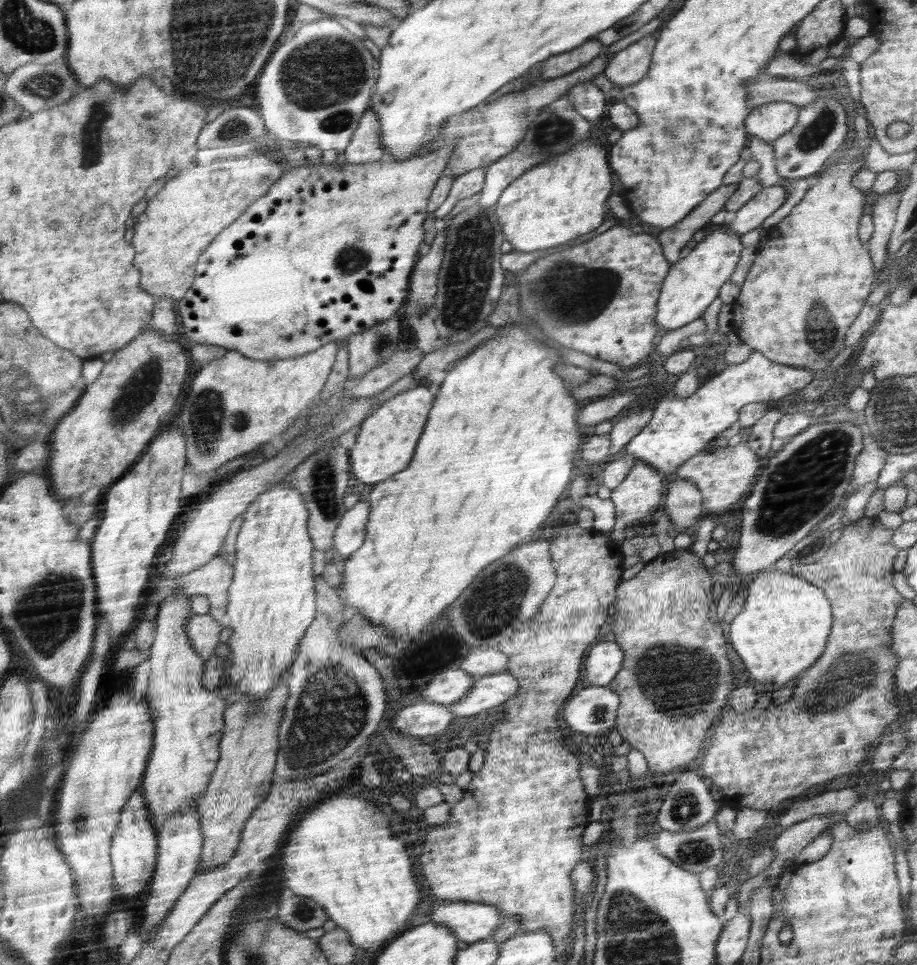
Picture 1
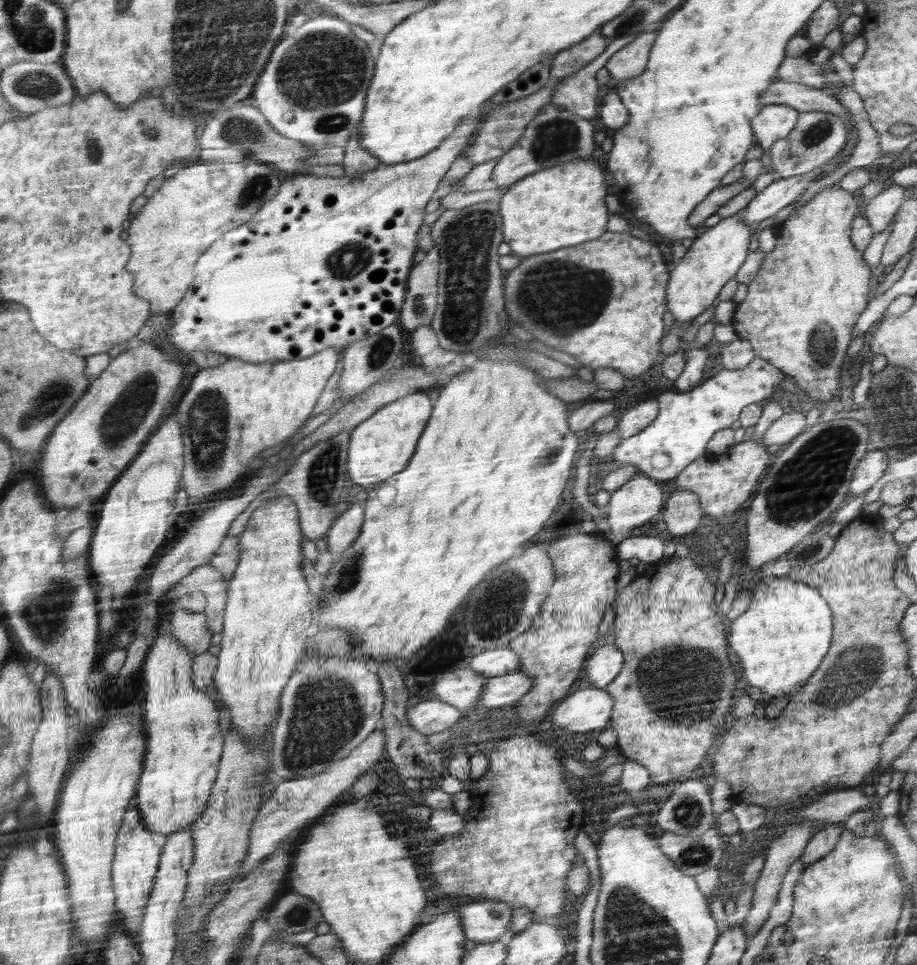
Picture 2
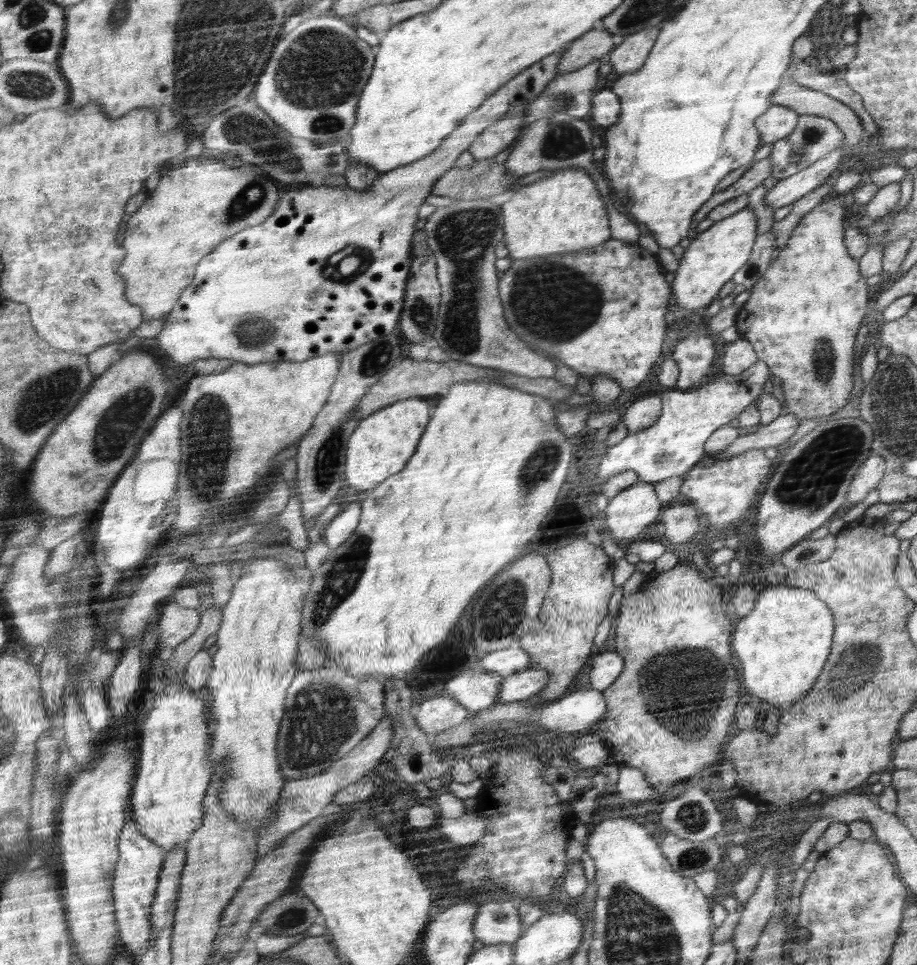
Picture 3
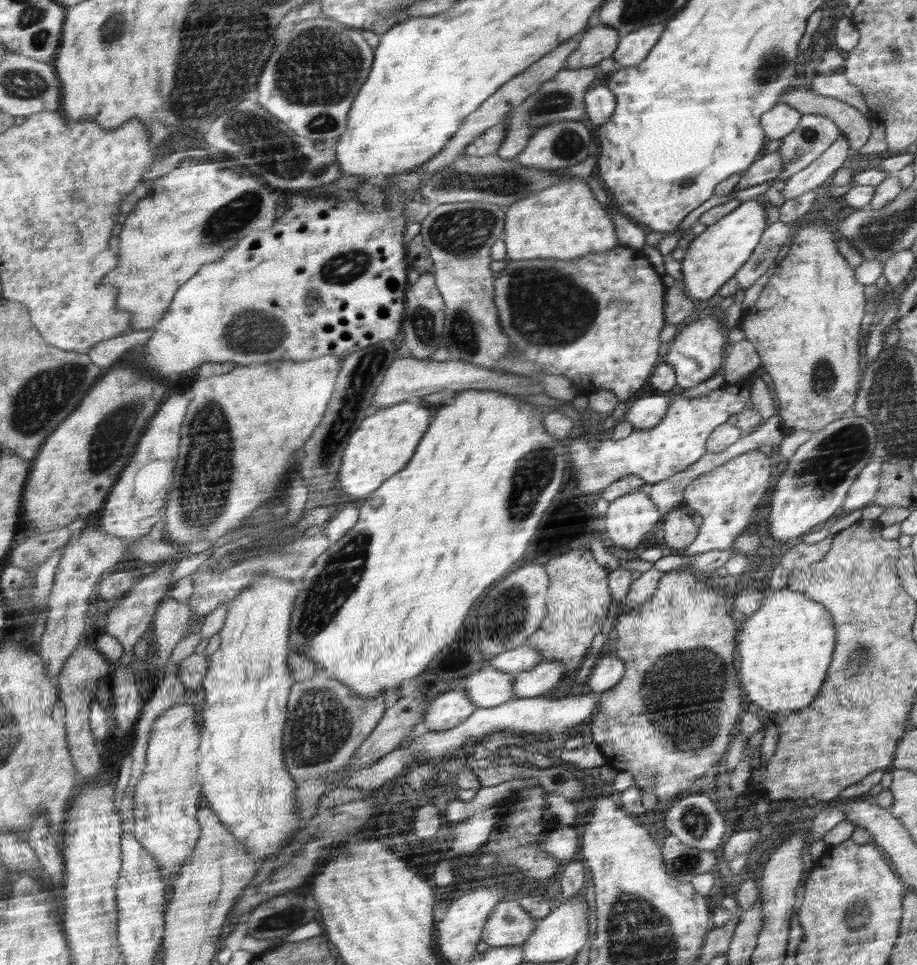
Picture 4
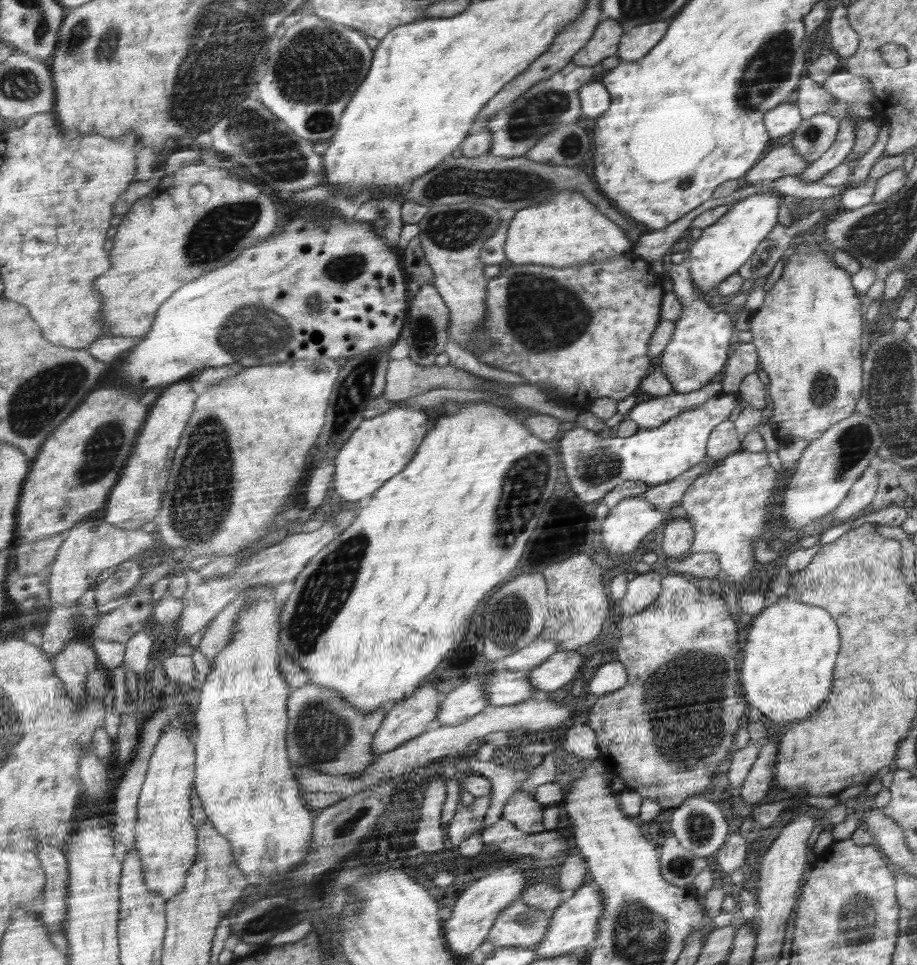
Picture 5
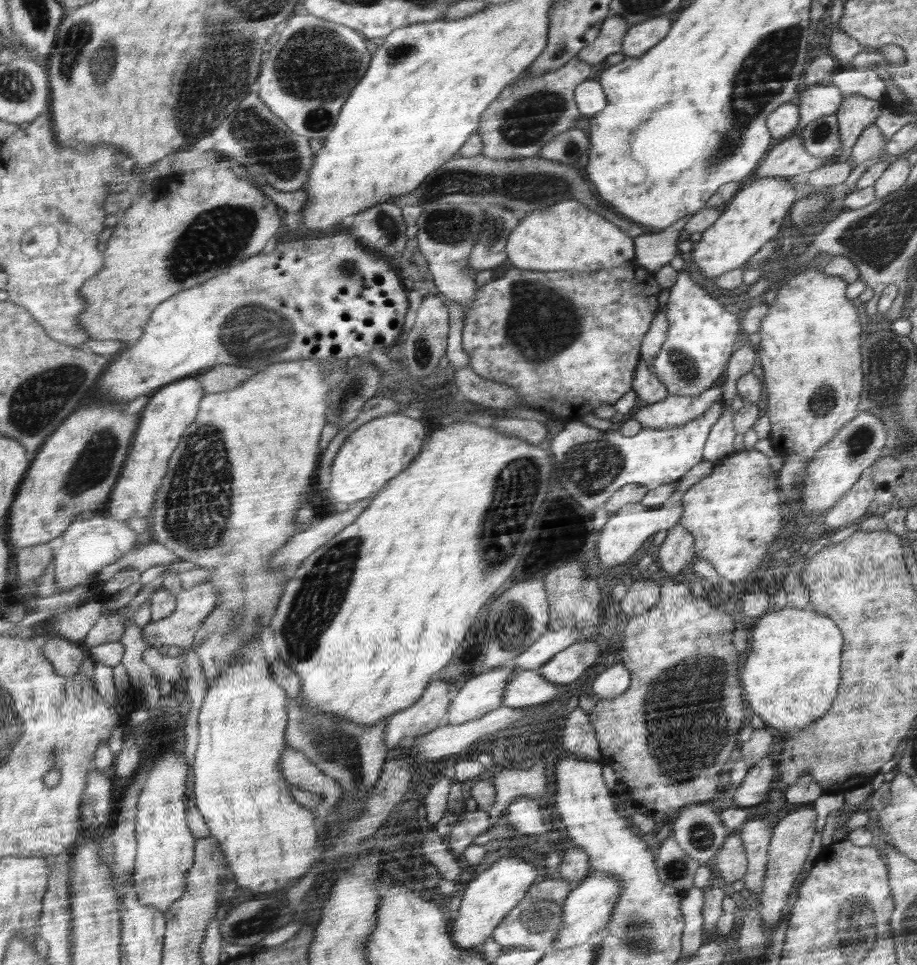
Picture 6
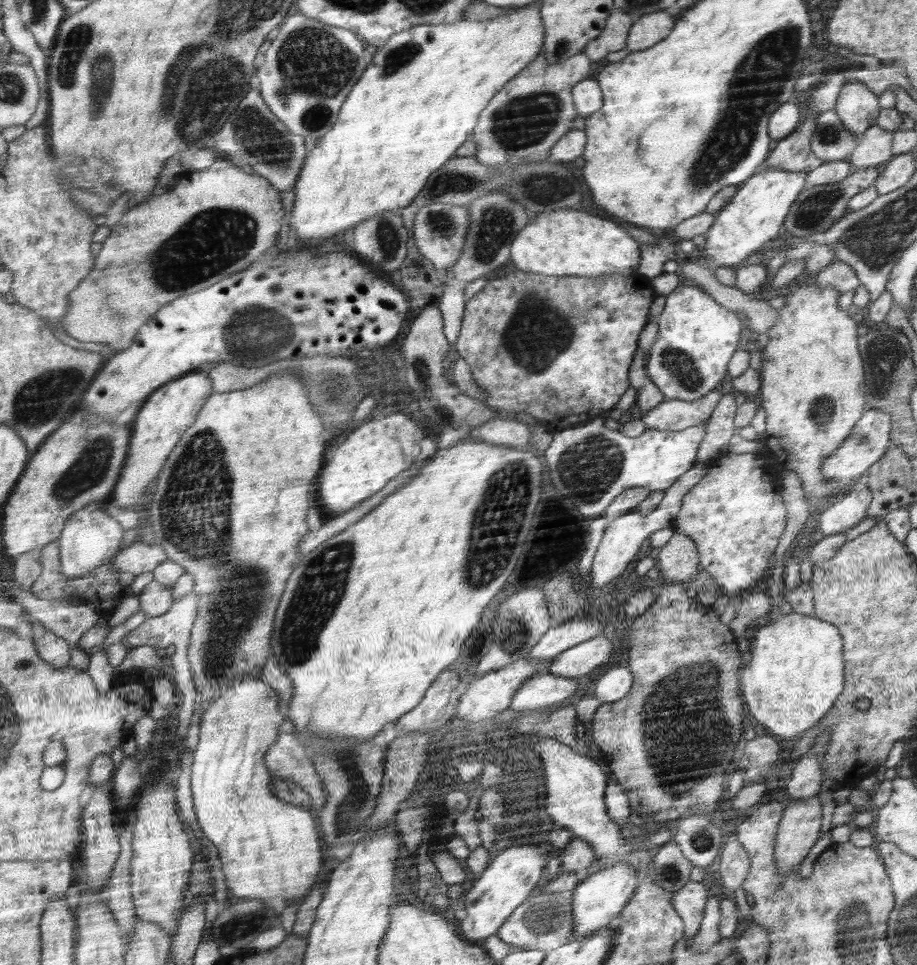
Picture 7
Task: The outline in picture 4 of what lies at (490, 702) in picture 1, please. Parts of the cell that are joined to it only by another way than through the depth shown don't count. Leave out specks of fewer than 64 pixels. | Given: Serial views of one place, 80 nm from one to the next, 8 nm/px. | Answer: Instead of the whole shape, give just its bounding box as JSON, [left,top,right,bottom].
[513,659,565,697]

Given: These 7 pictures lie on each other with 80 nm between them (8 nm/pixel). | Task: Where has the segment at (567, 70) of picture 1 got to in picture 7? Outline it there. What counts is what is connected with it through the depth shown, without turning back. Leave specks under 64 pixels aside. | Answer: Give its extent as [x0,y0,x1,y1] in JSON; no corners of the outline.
[582,10,633,62]

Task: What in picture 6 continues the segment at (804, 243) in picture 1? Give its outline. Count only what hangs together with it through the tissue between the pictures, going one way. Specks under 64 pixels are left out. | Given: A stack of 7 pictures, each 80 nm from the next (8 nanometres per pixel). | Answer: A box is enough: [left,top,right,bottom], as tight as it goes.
[755,266,862,464]

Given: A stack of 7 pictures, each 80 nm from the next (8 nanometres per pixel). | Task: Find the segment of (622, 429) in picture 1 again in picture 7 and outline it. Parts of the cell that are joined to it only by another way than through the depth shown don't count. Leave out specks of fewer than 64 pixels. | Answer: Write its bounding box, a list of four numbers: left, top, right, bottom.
[640,389,724,432]

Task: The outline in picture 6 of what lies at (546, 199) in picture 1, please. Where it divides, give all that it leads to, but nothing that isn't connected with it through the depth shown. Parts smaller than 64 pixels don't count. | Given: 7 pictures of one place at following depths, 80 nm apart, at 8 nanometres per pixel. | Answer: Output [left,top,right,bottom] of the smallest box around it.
[508,198,635,271]

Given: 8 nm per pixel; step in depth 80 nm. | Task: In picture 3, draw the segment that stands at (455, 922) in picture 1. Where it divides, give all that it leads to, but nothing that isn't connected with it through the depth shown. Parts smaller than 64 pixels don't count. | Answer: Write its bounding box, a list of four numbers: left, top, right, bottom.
[475,902,526,945]

